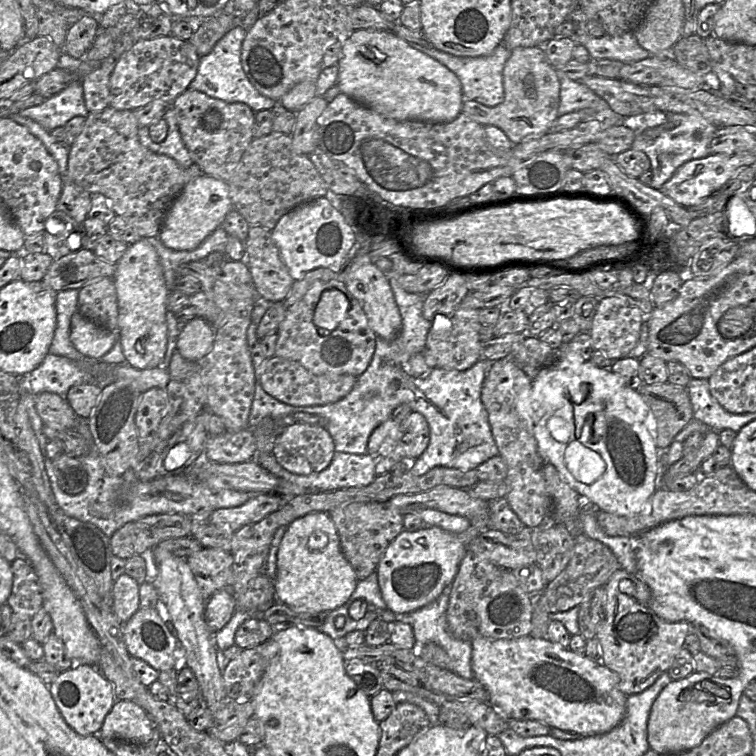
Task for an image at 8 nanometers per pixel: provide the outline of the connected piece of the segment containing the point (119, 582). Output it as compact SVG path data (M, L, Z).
M125 573L113 583L113 612L123 624L140 608L139 588L140 585Z

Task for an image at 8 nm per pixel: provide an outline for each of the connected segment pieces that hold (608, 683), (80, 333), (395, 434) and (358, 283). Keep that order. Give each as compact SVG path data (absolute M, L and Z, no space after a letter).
M478 634L471 643L474 679L486 688L489 703L502 710L508 719L534 720L582 737L607 733L623 719L627 696L619 689L619 676L602 661L595 662L585 654L563 648L547 638L530 635L515 639L487 639Z
M76 311L70 321L70 340L83 356L100 359L113 347L117 336Z
M390 418L370 435L368 454L374 459L376 475L392 471L397 463L406 458L404 432L400 423Z
M375 263L352 266L345 285L360 302L377 337L395 339L401 331L402 318L387 275Z

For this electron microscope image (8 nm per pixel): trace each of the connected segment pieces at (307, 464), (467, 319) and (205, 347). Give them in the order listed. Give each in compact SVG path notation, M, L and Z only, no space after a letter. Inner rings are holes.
M293 423L274 438L272 454L287 471L309 475L324 470L335 454L334 441L323 426Z
M458 307L449 315L436 315L427 336L424 356L431 368L455 369L465 371L482 359L479 320L480 309Z
M194 317L187 321L179 332L177 351L186 360L201 361L212 348L215 332L210 322L201 317Z

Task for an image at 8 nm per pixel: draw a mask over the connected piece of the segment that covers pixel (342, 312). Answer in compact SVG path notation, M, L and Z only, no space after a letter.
M330 289L325 291L315 308L313 323L320 330L335 330L346 317L350 308L350 299L342 291Z

